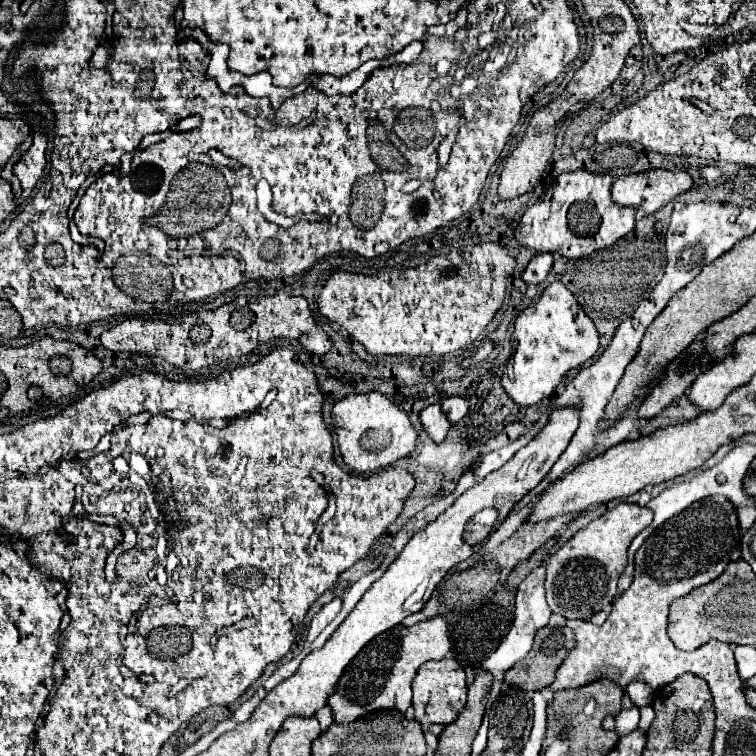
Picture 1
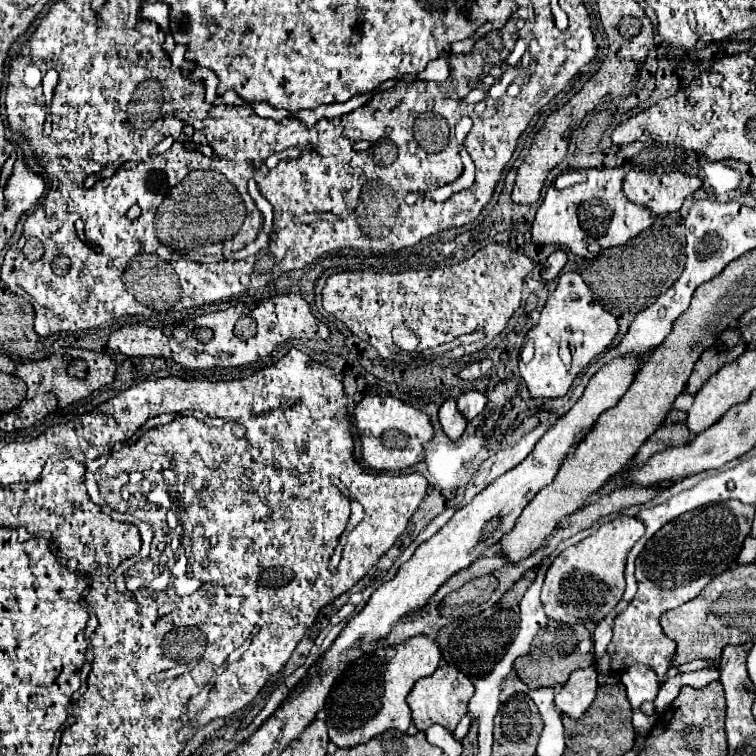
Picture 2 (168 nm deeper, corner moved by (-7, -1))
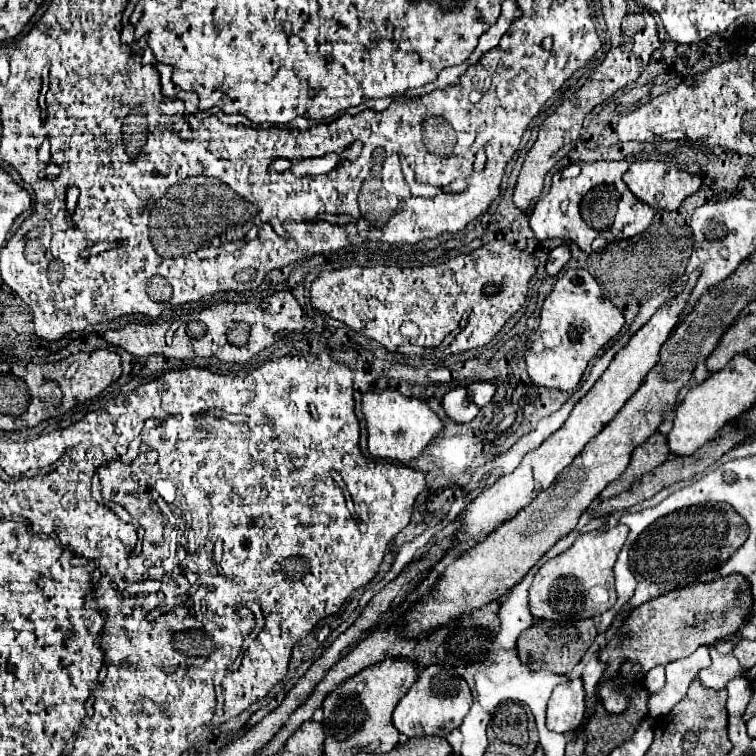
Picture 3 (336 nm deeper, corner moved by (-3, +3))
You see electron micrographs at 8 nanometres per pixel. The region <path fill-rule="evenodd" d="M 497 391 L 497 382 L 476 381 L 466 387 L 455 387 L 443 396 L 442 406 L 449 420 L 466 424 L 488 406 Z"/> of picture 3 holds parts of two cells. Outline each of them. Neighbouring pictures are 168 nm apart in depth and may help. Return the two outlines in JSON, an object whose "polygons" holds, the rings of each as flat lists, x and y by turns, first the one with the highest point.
{"polygons":[[[476,381,469,383,466,386,468,397,471,398,473,403,478,407,484,408,492,402,492,398,497,391,497,382,491,381]],[[455,387,441,400,445,414,455,423,466,424,475,419,481,408,468,397,466,387]]]}

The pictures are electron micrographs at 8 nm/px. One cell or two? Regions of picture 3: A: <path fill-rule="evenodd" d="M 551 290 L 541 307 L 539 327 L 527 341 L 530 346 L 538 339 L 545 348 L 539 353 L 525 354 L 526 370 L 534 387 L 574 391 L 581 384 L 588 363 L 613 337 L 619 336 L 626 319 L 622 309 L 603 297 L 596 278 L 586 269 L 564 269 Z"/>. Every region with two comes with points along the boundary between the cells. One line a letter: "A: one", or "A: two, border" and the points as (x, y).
A: one

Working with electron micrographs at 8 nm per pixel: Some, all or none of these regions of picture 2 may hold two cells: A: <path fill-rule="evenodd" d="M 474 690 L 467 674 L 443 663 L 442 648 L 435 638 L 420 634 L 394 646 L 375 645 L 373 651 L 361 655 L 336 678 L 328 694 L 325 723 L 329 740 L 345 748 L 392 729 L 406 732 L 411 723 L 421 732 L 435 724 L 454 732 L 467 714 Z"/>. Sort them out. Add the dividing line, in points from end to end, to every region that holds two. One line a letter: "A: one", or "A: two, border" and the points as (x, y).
A: two, border (442, 663), (429, 674), (420, 678), (406, 697), (413, 722)

